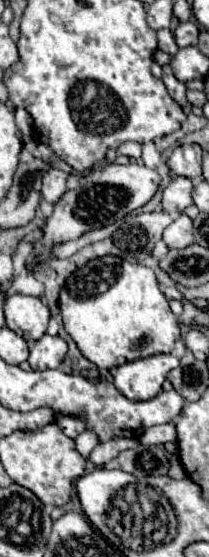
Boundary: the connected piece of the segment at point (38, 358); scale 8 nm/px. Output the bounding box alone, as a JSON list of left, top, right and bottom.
[30,335,68,371]

